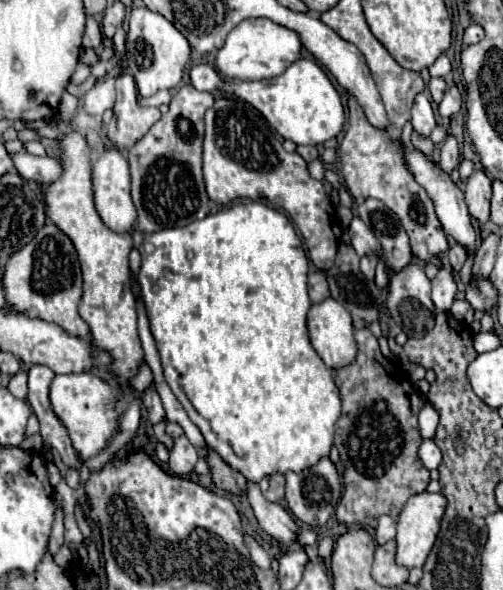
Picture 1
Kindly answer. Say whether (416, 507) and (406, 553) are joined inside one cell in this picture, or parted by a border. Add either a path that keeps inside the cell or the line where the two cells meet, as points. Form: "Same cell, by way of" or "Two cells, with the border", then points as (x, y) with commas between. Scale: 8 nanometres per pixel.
Same cell, by way of (412, 530)

